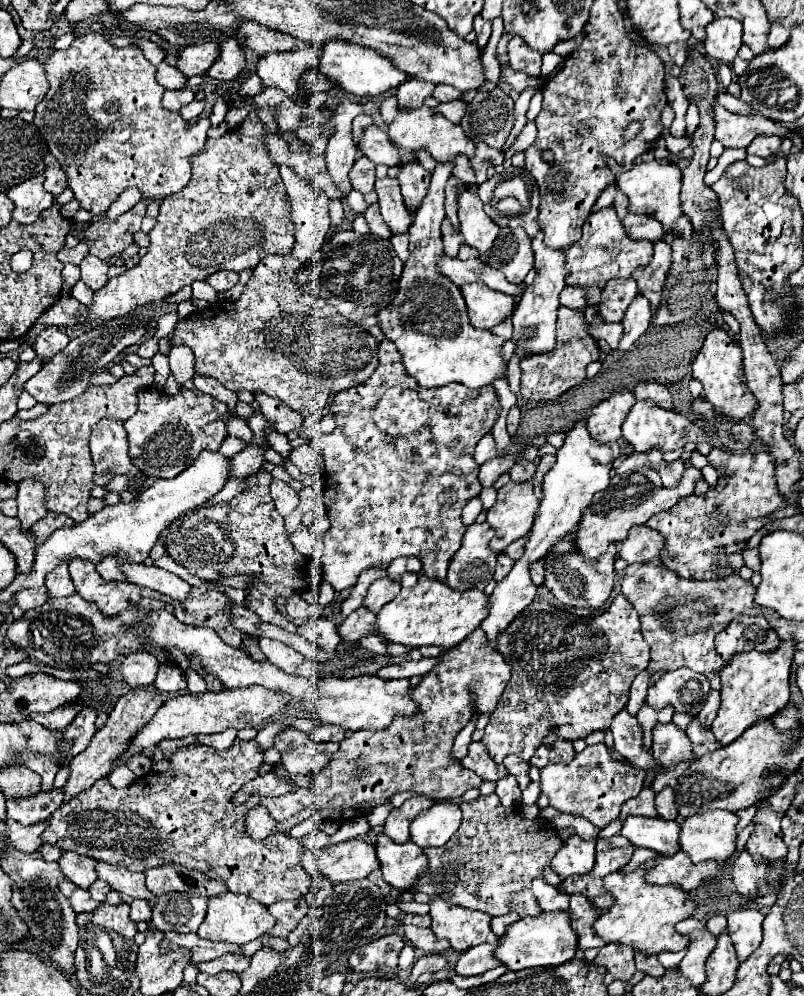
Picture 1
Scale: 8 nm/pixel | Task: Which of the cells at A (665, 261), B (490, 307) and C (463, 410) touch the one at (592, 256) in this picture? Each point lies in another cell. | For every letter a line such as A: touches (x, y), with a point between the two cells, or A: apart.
A: touches (646, 263)
B: apart
C: apart

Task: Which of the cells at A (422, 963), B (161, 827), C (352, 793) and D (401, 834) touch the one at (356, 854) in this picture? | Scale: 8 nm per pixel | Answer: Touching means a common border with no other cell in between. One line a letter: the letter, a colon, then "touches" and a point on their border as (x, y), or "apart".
A: apart
B: touches (303, 867)
C: apart
D: apart

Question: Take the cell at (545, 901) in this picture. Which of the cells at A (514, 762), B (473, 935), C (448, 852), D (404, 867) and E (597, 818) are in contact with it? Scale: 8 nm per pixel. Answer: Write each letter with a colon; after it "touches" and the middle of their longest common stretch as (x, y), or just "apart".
A: apart
B: apart
C: touches (534, 895)
D: apart
E: apart

